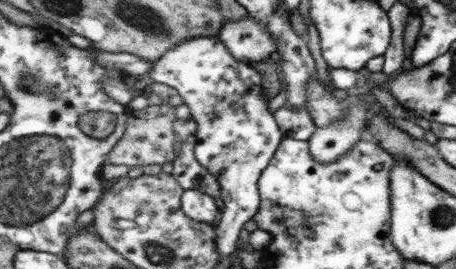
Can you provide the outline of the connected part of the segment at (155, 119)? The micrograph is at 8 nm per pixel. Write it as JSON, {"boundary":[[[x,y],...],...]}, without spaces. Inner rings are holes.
{"boundary":[[[168,104],[149,105],[141,110],[129,112],[125,135],[113,147],[113,151],[106,158],[110,164],[125,164],[126,166],[142,166],[161,164],[174,160],[174,108]]]}

